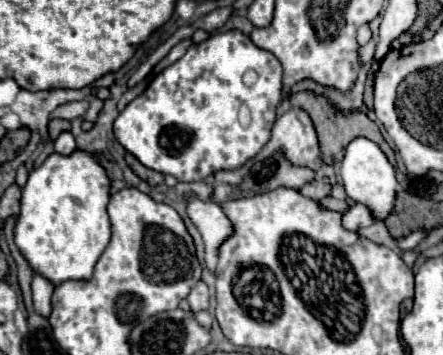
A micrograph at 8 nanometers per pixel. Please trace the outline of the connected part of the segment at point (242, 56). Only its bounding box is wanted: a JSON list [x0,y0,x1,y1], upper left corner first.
[114,30,280,182]

